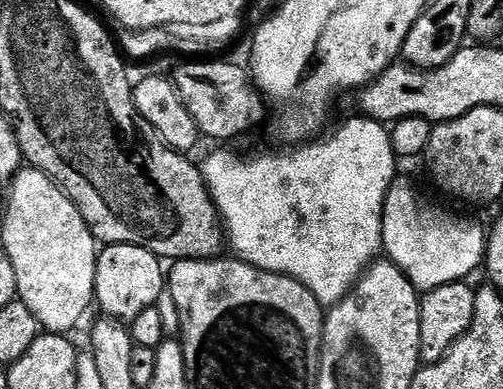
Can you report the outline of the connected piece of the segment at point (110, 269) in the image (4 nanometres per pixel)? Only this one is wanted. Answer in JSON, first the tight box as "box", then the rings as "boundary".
{"box":[94,244,168,322],"boundary":[[[107,244],[98,253],[94,299],[107,317],[131,322],[144,310],[157,305],[160,294],[167,287],[168,276],[163,261],[146,248],[131,244]]]}

